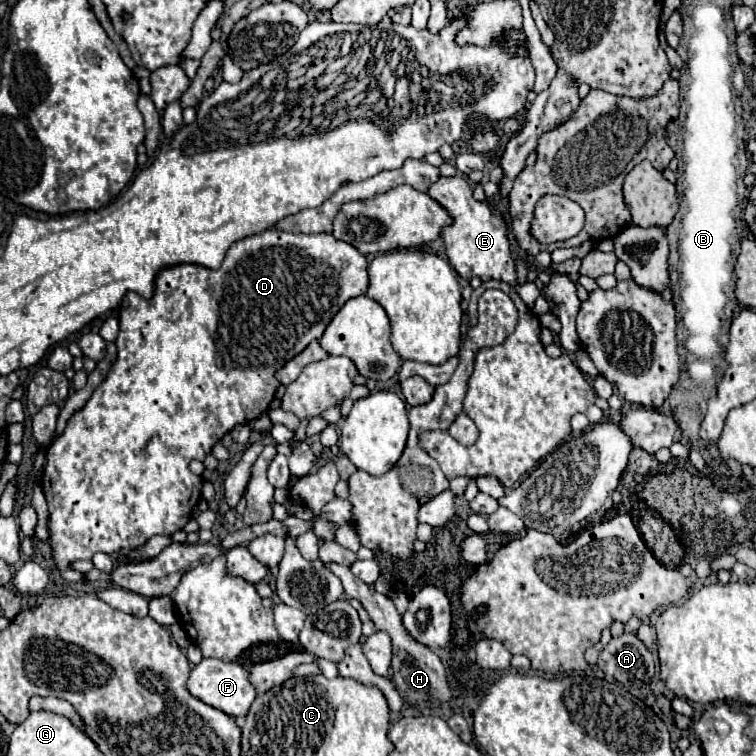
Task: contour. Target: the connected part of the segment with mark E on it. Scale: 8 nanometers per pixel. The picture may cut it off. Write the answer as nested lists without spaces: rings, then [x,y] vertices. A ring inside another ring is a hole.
[[[440,177],[428,189],[428,195],[436,203],[446,207],[446,211],[452,219],[452,223],[442,229],[442,237],[444,237],[444,245],[446,245],[446,255],[448,255],[452,267],[458,271],[458,275],[464,279],[480,277],[482,281],[486,281],[486,279],[506,281],[508,285],[512,285],[518,291],[522,301],[532,309],[540,291],[534,283],[516,285],[516,271],[514,271],[514,261],[510,259],[510,243],[506,237],[506,223],[498,215],[494,205],[490,201],[478,203],[472,197],[470,183],[462,177]]]

